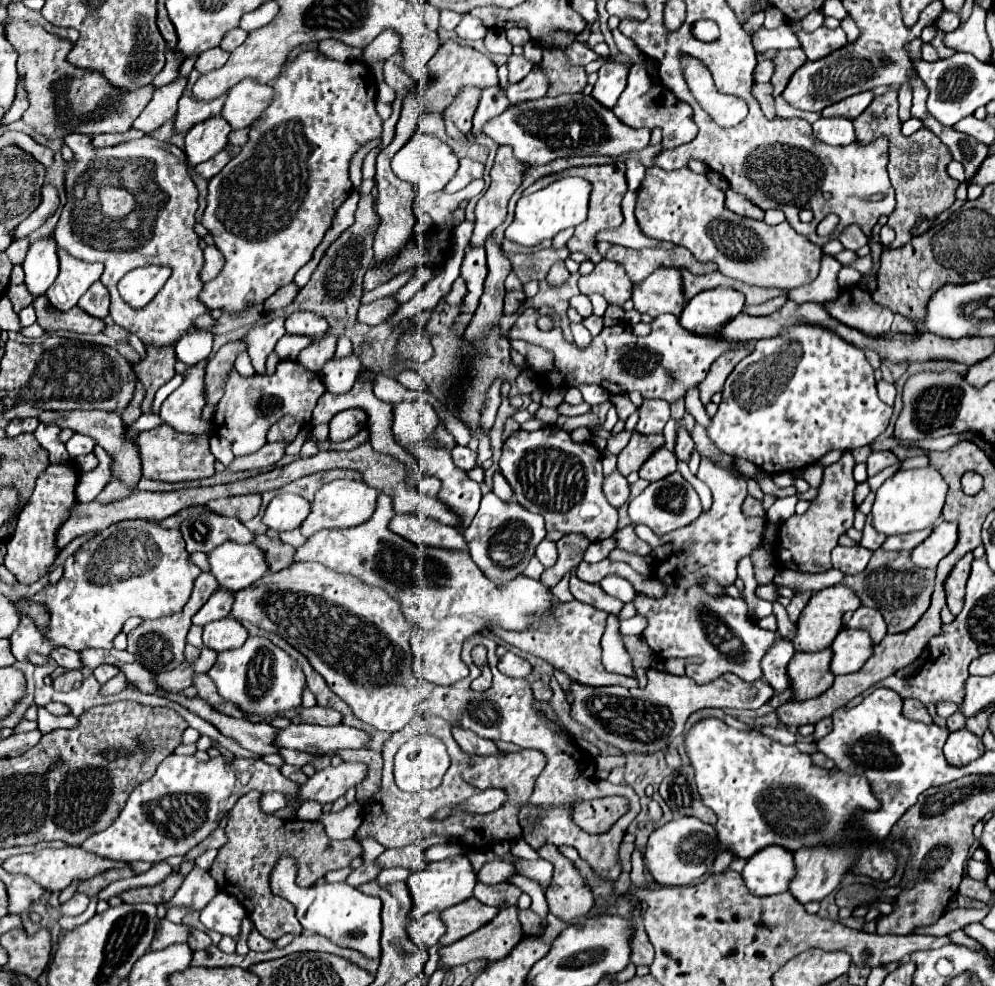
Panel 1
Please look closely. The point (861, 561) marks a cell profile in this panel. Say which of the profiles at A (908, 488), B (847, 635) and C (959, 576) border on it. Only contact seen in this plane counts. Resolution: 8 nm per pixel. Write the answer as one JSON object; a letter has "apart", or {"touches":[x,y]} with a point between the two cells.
{"A":"apart","B":"apart","C":"apart"}

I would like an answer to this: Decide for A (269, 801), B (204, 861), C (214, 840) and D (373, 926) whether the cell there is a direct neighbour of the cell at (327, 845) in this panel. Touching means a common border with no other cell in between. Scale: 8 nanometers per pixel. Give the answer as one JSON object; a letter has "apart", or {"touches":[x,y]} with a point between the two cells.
{"A":{"touches":[261,807]},"B":{"touches":[214,860]},"C":{"touches":[227,839]},"D":{"touches":[296,883]}}

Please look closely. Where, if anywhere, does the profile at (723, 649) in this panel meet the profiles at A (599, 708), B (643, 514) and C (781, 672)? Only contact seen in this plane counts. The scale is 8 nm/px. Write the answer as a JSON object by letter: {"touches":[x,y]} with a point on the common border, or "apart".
{"A":{"touches":[720,677]},"B":{"touches":[666,533]},"C":{"touches":[764,657]}}

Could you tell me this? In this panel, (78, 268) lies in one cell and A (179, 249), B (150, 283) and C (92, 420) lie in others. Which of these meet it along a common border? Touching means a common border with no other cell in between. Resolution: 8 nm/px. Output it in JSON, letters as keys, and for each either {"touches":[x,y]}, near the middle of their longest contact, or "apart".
{"A":{"touches":[84,259]},"B":"apart","C":"apart"}

